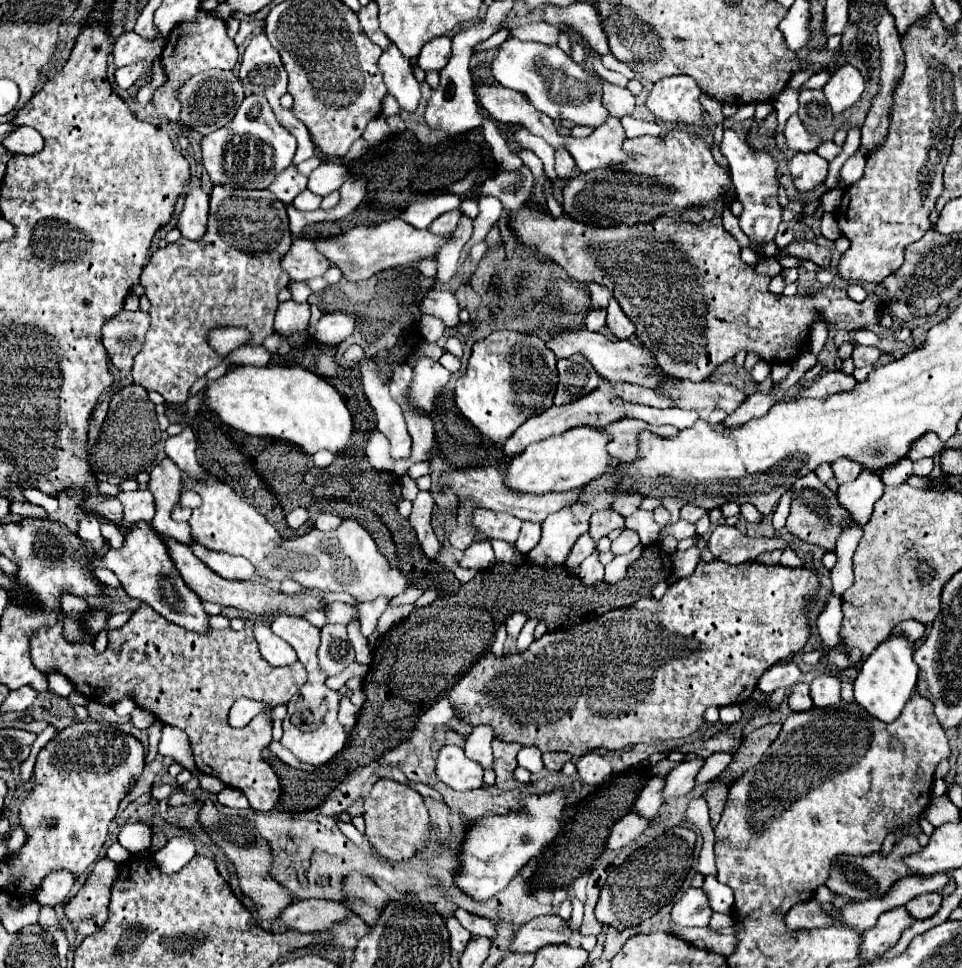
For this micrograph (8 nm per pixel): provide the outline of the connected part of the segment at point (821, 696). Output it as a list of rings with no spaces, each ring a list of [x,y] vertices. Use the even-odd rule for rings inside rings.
[[[820,675],[810,683],[814,707],[832,707],[840,703],[840,681],[834,675]]]

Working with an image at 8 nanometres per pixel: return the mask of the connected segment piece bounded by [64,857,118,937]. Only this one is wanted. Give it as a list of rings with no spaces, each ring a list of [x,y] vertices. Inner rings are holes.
[[[106,857],[96,861],[84,887],[64,905],[64,915],[74,925],[78,935],[92,935],[96,929],[100,929],[100,925],[104,925],[108,917],[110,885],[112,877],[116,877],[116,869],[118,863]]]

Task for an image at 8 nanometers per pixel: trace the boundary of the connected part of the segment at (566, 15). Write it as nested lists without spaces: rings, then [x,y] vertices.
[[[582,1],[582,3],[572,3],[570,7],[548,7],[544,19],[546,23],[556,25],[558,29],[566,25],[576,29],[600,55],[610,53],[608,39],[600,23],[600,15],[592,3]]]

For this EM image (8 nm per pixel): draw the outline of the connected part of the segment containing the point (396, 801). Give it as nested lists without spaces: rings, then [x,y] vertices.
[[[382,777],[372,785],[364,807],[366,837],[382,857],[398,863],[412,857],[412,853],[422,853],[426,849],[426,841],[430,835],[430,817],[418,791],[404,783]]]

